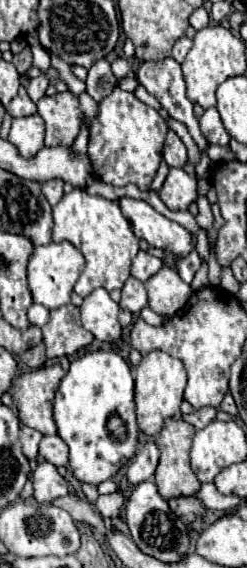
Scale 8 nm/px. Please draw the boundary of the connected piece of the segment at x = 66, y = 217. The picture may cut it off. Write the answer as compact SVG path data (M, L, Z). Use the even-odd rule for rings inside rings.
M75 188L71 194L65 194L53 208L53 220L53 242L67 240L85 256L85 270L75 284L75 292L79 296L85 298L95 288L105 288L107 292L123 288L125 280L129 278L129 266L139 252L139 244L117 202L91 196Z

